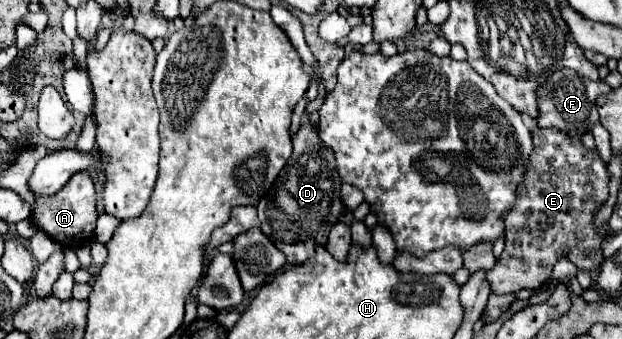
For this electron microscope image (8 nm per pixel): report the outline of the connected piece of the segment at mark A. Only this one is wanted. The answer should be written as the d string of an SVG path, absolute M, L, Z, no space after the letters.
M88 171L74 173L70 181L52 197L36 197L36 211L32 215L34 223L46 231L56 243L60 243L66 249L80 247L84 241L94 237L96 229L96 197L94 197L94 185L88 175Z

